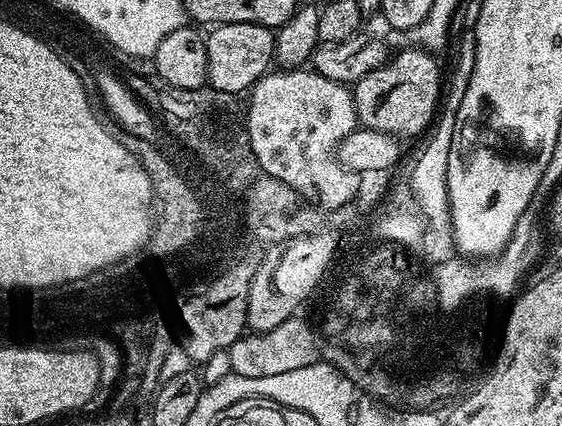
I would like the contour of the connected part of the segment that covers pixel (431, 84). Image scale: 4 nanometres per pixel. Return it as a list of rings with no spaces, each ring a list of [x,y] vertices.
[[[403,48],[400,54],[392,53],[381,68],[369,72],[362,80],[354,83],[359,126],[364,130],[391,134],[400,140],[417,137],[428,125],[427,130],[441,102],[441,70],[439,74],[435,58],[434,53],[425,50]]]

